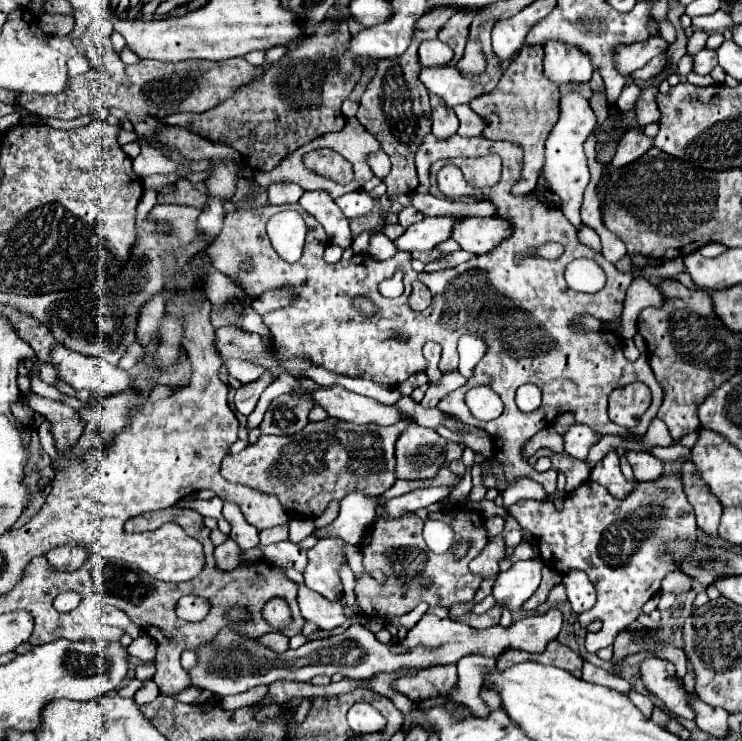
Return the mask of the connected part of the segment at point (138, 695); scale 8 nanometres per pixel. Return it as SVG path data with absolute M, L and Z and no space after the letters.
M145 680L143 686L135 692L135 702L137 702L137 706L143 706L147 702L153 702L157 696L159 696L157 684L153 680Z

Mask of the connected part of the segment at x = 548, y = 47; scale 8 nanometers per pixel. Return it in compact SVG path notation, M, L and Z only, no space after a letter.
M547 40L543 48L545 48L545 74L549 76L549 80L557 82L559 86L569 82L591 80L593 62L587 52L559 40Z

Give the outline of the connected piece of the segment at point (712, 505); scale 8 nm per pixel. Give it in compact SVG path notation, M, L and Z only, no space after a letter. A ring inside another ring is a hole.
M683 462L683 478L685 478L687 498L693 504L693 510L695 510L695 516L697 516L697 526L707 536L715 538L717 528L719 528L719 518L721 518L721 512L723 512L721 504L709 492L705 482L701 482L701 478L697 478L697 474L693 474L691 462Z

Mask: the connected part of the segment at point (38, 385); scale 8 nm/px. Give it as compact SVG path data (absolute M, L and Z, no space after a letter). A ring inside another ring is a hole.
M30 377L30 380L31 388L36 394L57 402L62 402L62 393L55 386L51 386L44 381L41 381L39 377Z

